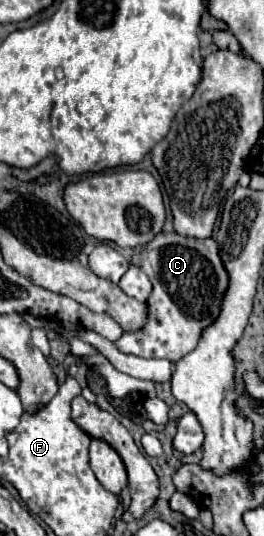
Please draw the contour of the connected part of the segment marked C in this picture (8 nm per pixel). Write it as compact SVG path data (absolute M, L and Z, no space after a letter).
M161 232L151 242L135 248L133 260L151 280L153 292L147 300L149 320L137 332L125 332L115 346L125 354L141 358L169 358L177 362L189 354L203 332L219 314L221 298L227 288L227 272L219 258L213 238L185 238L177 232Z

